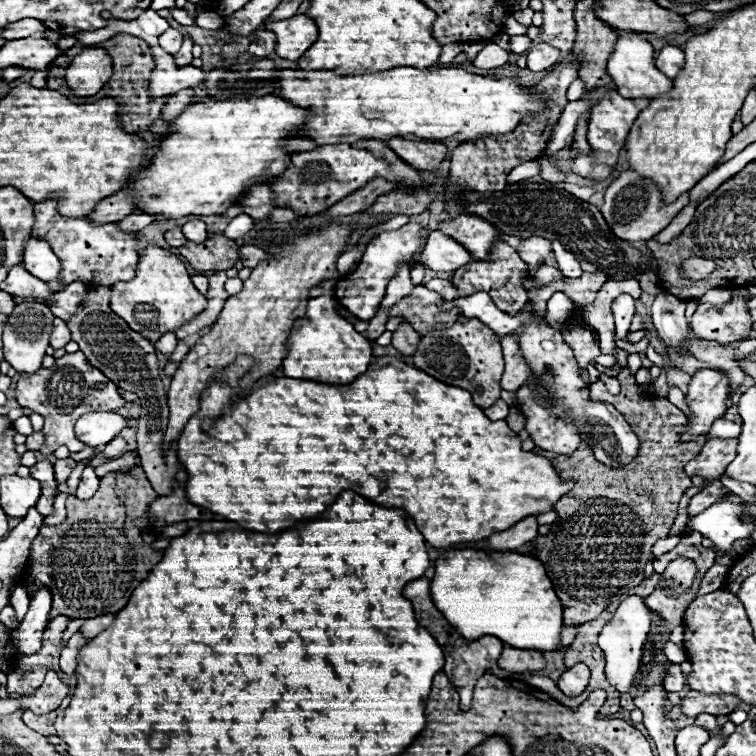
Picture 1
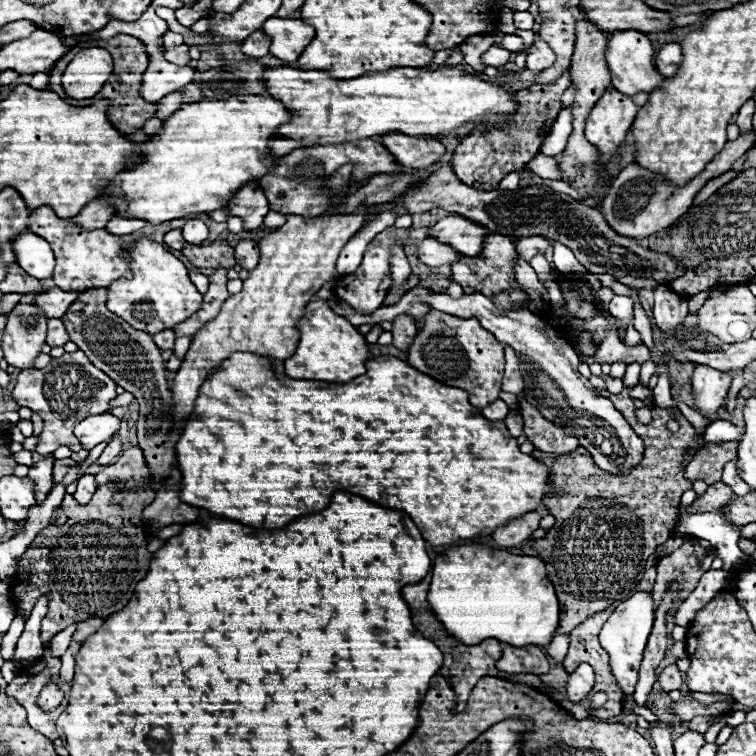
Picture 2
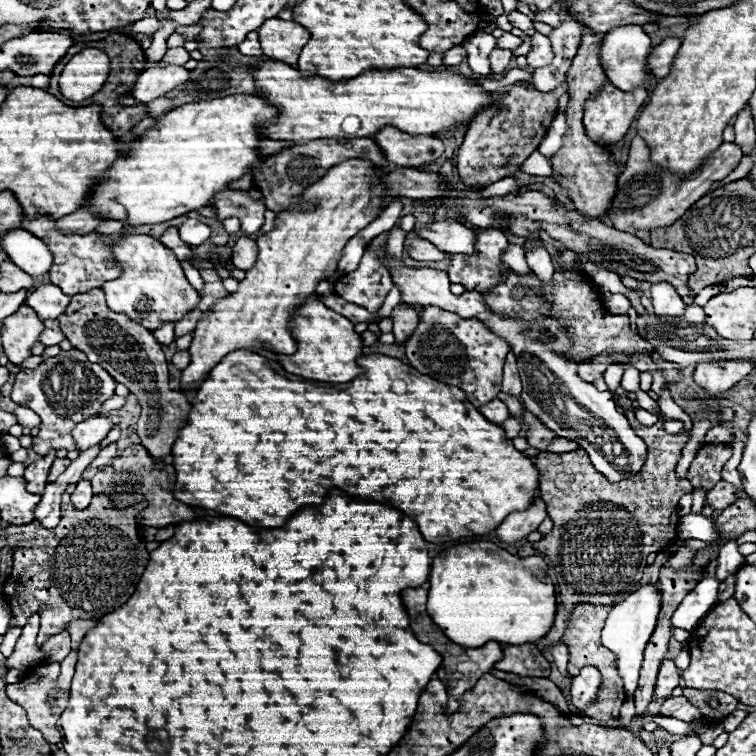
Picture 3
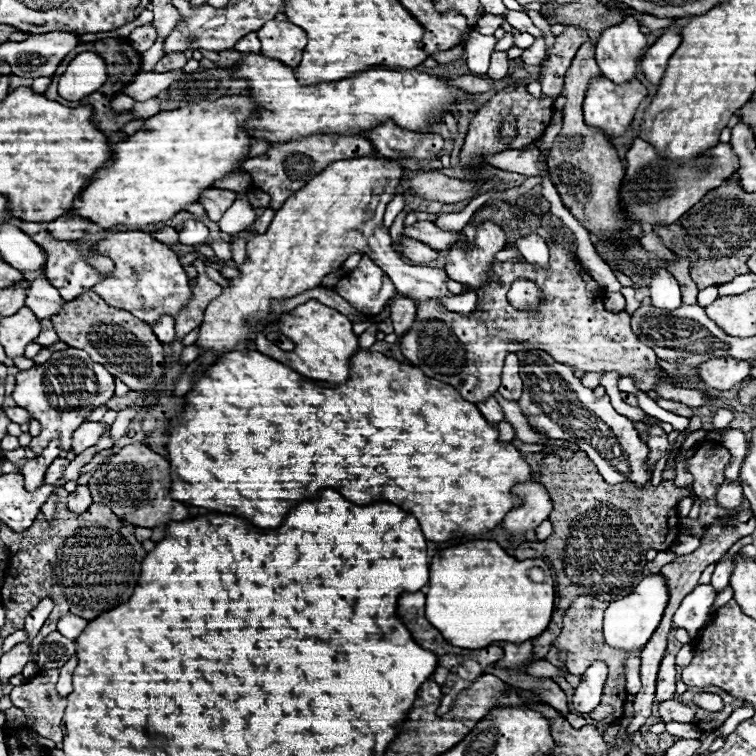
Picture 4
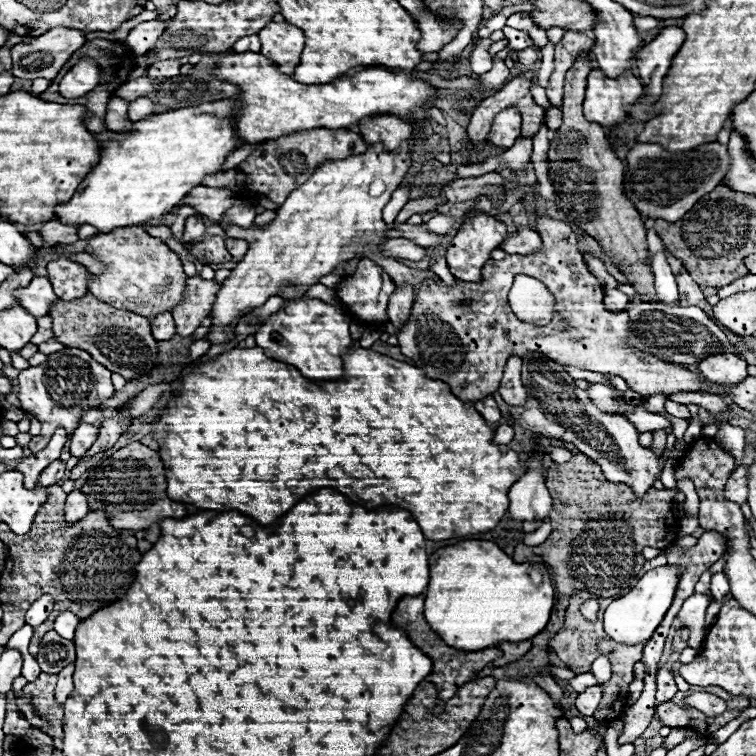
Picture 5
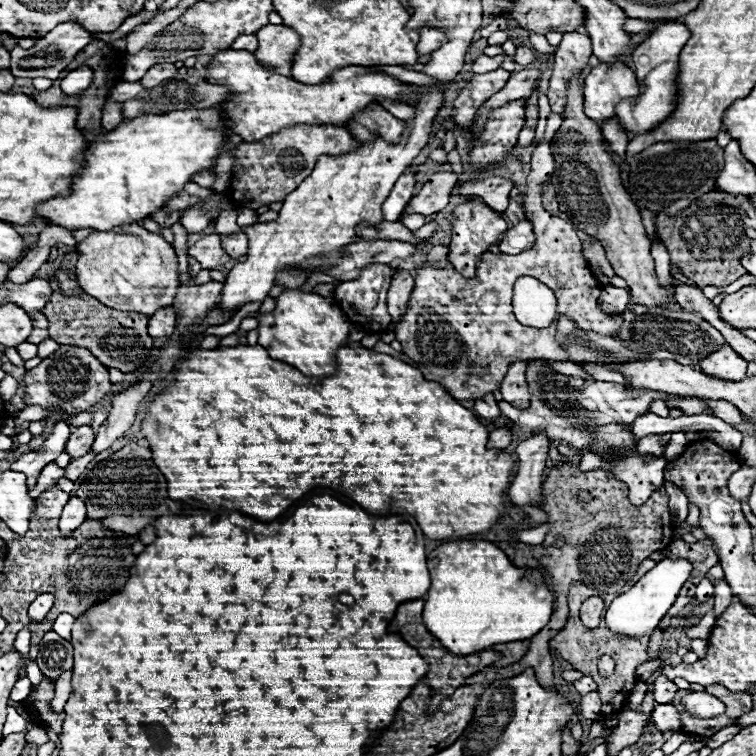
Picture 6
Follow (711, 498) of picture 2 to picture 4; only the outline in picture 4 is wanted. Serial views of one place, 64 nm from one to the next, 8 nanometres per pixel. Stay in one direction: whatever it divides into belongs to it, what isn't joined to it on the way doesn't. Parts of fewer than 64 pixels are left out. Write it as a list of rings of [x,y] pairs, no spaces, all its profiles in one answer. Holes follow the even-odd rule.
[[[724,480],[724,484],[720,484],[720,488],[716,490],[716,502],[722,508],[736,508],[736,506],[740,506],[744,502],[744,494],[742,494],[740,482]]]

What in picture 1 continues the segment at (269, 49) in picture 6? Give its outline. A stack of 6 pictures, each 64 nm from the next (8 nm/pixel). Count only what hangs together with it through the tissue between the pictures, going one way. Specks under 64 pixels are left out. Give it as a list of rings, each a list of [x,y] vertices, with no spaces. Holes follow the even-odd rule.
[[[296,14],[288,20],[268,22],[268,30],[276,32],[276,54],[290,62],[296,62],[318,38],[316,22],[304,14]]]

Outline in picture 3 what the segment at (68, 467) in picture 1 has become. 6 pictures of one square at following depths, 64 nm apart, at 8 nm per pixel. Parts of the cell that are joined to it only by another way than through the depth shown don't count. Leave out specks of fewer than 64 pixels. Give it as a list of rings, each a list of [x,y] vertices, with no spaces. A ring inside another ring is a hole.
[[[56,458],[54,464],[52,464],[52,468],[50,468],[48,480],[50,480],[50,482],[56,482],[56,478],[66,470],[66,466],[68,466],[70,462],[72,462],[72,460],[68,460],[68,458]]]

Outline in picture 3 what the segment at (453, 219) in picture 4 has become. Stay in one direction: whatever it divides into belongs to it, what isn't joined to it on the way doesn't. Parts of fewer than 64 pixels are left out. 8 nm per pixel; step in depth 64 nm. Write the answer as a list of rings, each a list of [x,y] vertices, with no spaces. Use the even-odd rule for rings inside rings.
[[[506,177],[490,186],[481,190],[482,197],[489,198],[494,196],[504,196],[508,193],[514,193],[516,191],[510,191],[510,184],[515,184],[516,181],[513,177]]]

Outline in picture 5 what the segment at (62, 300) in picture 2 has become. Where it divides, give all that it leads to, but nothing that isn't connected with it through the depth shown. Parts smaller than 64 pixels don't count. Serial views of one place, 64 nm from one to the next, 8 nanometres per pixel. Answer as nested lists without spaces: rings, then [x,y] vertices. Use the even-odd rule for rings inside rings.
[[[36,276],[32,278],[32,282],[26,288],[18,288],[14,290],[14,294],[20,298],[20,304],[32,312],[36,318],[48,316],[52,304],[56,302],[56,294],[52,290],[52,284],[48,278],[44,276]]]

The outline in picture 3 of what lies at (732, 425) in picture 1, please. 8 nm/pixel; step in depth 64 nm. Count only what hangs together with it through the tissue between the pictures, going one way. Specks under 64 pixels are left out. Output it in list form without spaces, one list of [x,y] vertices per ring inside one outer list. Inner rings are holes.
[[[714,424],[706,434],[706,444],[728,444],[736,436],[734,428],[728,428],[726,424]]]

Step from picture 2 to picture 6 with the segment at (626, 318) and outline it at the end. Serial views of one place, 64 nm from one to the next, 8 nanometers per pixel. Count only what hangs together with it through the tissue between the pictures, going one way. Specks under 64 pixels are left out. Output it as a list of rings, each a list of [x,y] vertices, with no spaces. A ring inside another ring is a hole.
[[[604,286],[602,296],[600,296],[600,306],[606,314],[622,314],[626,310],[630,302],[630,294],[624,288],[616,288],[616,286]]]

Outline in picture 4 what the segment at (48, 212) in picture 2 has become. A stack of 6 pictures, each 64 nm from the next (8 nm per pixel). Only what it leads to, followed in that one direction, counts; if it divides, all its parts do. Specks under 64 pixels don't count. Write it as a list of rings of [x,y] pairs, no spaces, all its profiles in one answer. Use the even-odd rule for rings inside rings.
[[[18,222],[20,230],[24,230],[34,242],[38,242],[46,250],[48,262],[44,266],[44,274],[46,274],[48,282],[60,290],[60,294],[62,294],[64,300],[74,300],[76,296],[82,296],[92,286],[96,286],[100,280],[108,278],[108,274],[96,272],[90,266],[90,262],[86,260],[88,256],[96,256],[96,250],[94,250],[92,244],[78,244],[76,240],[56,240],[52,234],[46,232],[44,224],[46,222]]]

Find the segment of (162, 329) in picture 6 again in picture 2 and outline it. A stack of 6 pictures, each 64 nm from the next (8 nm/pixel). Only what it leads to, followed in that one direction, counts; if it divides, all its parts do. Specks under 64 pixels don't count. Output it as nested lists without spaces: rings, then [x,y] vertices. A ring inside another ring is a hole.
[[[164,330],[164,332],[156,334],[156,338],[154,338],[154,342],[160,350],[174,350],[174,340],[176,340],[176,336],[172,330]]]

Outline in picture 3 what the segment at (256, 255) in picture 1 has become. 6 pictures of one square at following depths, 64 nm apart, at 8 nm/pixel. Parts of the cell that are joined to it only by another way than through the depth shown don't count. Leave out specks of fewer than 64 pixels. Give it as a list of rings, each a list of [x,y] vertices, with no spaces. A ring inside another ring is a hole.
[[[238,238],[232,248],[232,264],[240,270],[252,268],[256,262],[256,242],[252,238]]]

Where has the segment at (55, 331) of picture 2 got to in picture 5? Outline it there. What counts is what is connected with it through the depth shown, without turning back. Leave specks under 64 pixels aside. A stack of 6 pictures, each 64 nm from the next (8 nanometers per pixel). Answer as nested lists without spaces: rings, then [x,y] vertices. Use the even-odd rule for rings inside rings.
[[[50,316],[46,318],[38,318],[38,332],[34,334],[34,340],[32,344],[42,344],[42,342],[48,342],[52,340],[52,326],[50,326]]]

